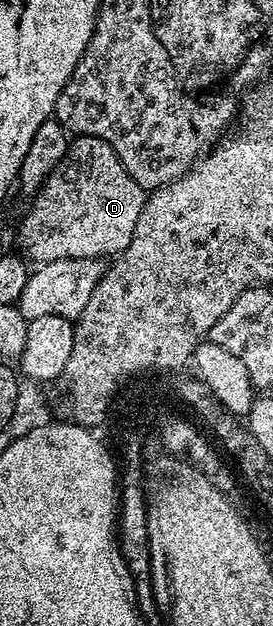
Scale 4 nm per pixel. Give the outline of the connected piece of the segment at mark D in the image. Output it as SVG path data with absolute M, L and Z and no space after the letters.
M73 137L64 167L47 177L42 187L31 199L32 207L20 222L16 238L20 241L19 253L29 263L41 264L62 259L107 258L119 255L133 238L138 216L144 207L146 192L129 176L125 166L109 145L97 138Z

